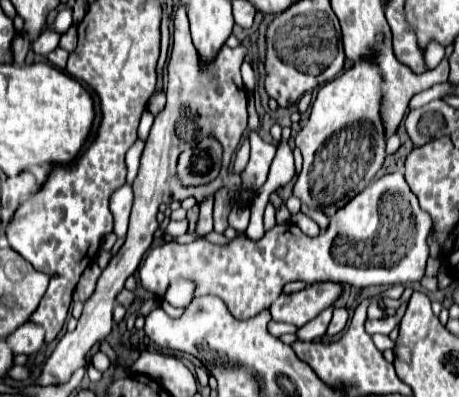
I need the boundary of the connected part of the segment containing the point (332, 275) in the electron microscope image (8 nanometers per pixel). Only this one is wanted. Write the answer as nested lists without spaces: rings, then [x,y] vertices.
[[[392,172],[378,178],[370,188],[350,200],[332,218],[326,232],[316,238],[296,230],[296,224],[276,224],[260,240],[250,240],[246,234],[236,236],[224,246],[208,240],[194,240],[190,244],[168,242],[148,250],[138,266],[138,284],[152,292],[156,298],[164,298],[168,286],[178,278],[192,280],[196,284],[194,298],[218,296],[230,314],[238,320],[246,320],[270,308],[278,298],[284,284],[294,280],[314,282],[348,282],[356,288],[370,284],[418,284],[424,276],[436,276],[442,268],[442,260],[428,258],[428,232],[432,220],[428,212],[422,212],[418,198],[408,188],[402,172]]]

